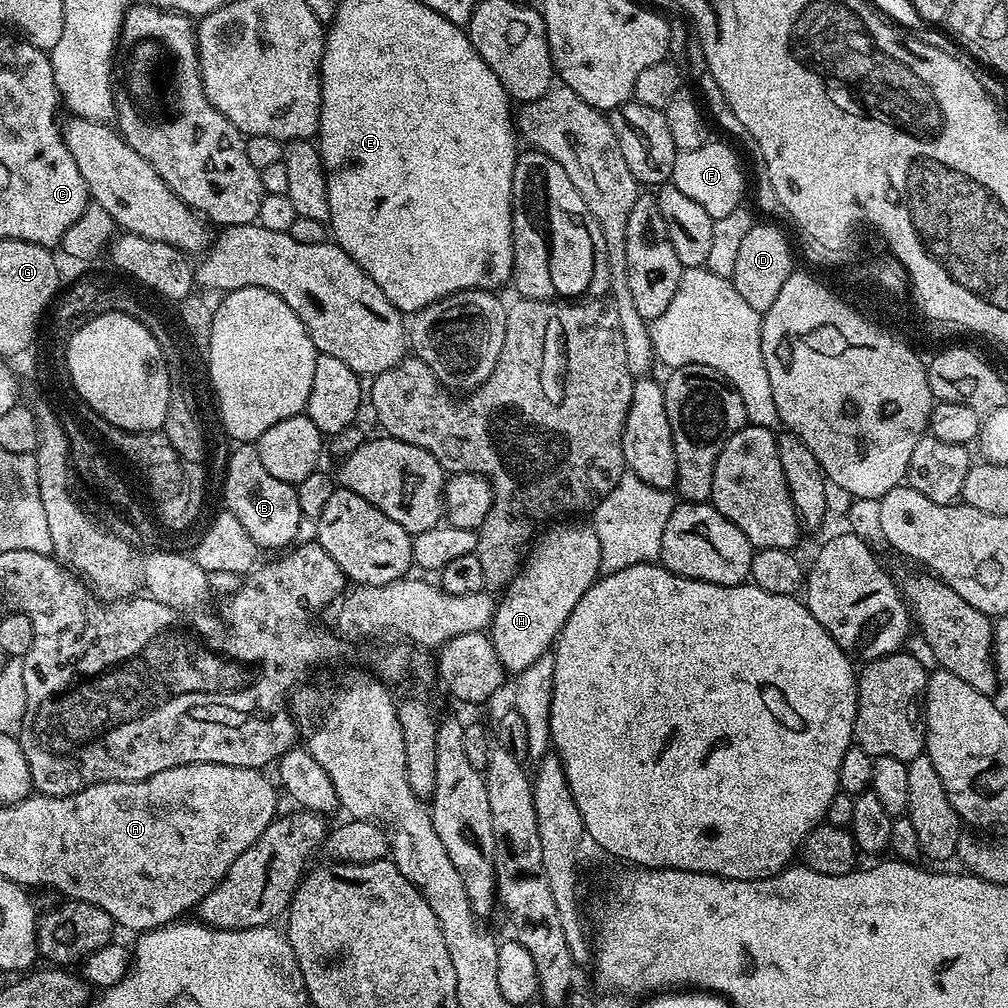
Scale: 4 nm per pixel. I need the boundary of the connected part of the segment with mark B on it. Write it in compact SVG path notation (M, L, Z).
M240 442L235 447L236 449L228 456L228 473L224 476L223 507L232 512L234 518L238 518L238 522L242 522L246 534L250 534L257 549L287 549L297 539L295 536L299 534L302 523L295 487L274 478L274 474L270 474L270 470L262 466L262 458L255 443Z

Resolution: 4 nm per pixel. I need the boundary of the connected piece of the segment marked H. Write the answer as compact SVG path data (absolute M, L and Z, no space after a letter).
M560 522L552 526L557 528L547 529L549 532L533 546L532 553L530 548L520 571L499 597L490 637L497 658L509 673L526 670L555 645L566 618L601 575L598 534L587 523L572 523L576 522Z

